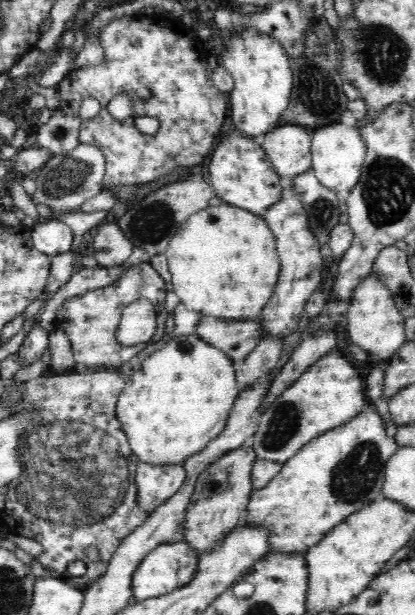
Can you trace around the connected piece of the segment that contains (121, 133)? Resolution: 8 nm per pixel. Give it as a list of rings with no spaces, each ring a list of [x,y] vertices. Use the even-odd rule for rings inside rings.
[[[121,16],[101,28],[99,39],[105,51],[103,62],[95,66],[87,64],[81,68],[71,69],[56,88],[61,97],[58,109],[66,116],[79,117],[80,105],[89,97],[101,103],[101,111],[93,120],[82,120],[79,141],[80,144],[97,145],[99,149],[103,149],[107,162],[104,184],[115,187],[150,183],[173,171],[177,173],[183,170],[191,171],[193,166],[208,160],[224,120],[229,116],[228,98],[227,94],[221,92],[211,80],[211,70],[207,66],[209,54],[194,29],[184,26],[179,19],[169,20],[166,16]],[[144,88],[151,93],[147,99],[141,99],[137,94],[137,90]],[[120,94],[125,94],[133,100],[133,114],[125,120],[114,120],[108,112],[108,104]],[[139,117],[153,117],[159,120],[161,127],[155,136],[146,136],[135,128],[134,121]]]

